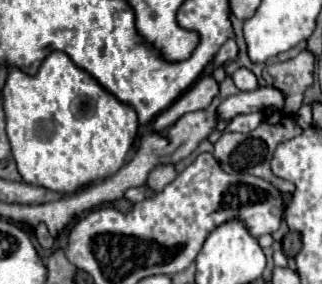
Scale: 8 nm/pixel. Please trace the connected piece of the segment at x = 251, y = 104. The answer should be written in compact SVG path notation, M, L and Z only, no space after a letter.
M263 87L263 89L255 89L255 91L247 91L247 93L237 93L237 95L227 97L225 101L221 101L219 107L215 109L215 113L219 119L229 121L241 113L263 111L267 105L283 109L283 93L275 87Z

